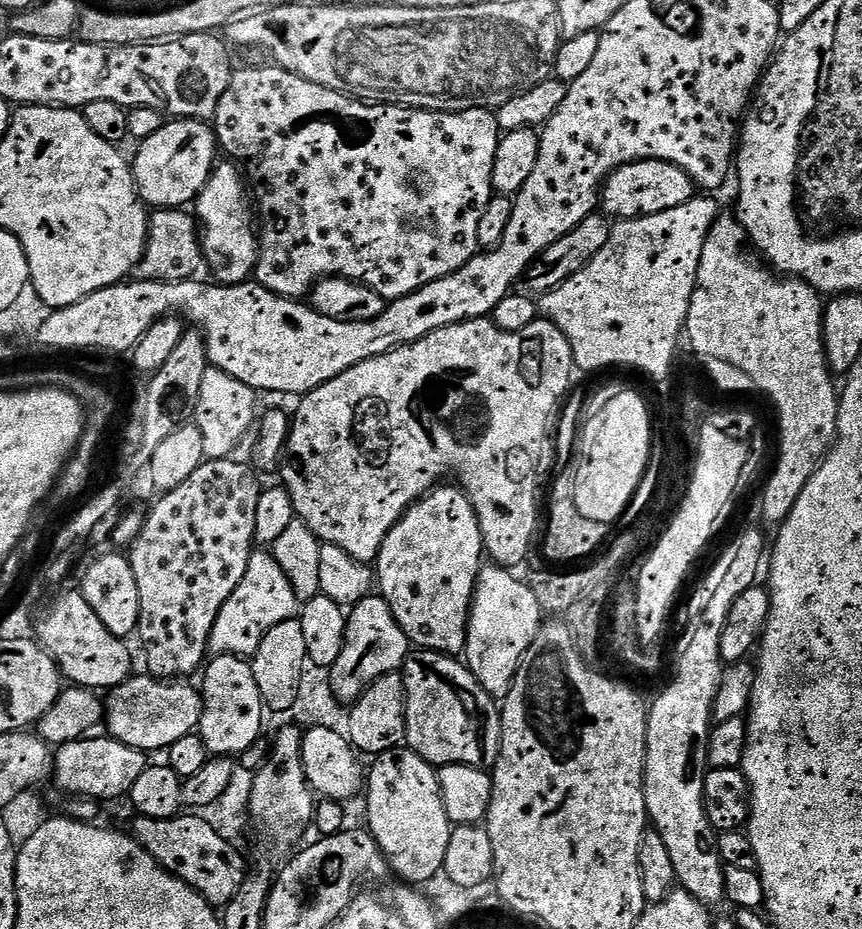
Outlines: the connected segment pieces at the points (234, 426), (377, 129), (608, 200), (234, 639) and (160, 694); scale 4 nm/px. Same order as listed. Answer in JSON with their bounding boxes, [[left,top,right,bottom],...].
[[194,365,256,459],[214,66,502,302],[603,160,697,221],[208,550,298,658],[106,674,204,754]]

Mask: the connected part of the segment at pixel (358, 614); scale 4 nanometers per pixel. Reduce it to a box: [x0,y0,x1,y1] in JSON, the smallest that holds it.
[330,594,410,706]

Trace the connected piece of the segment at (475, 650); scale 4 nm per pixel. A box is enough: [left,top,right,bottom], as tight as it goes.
[466,566,542,698]

